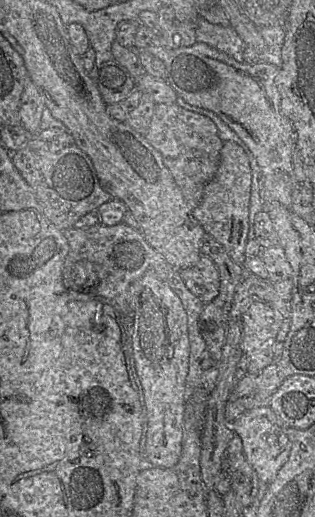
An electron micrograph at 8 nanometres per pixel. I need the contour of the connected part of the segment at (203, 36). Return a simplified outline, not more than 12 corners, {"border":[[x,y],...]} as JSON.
{"border":[[200,16],[196,41],[244,62],[246,45],[231,26]]}

